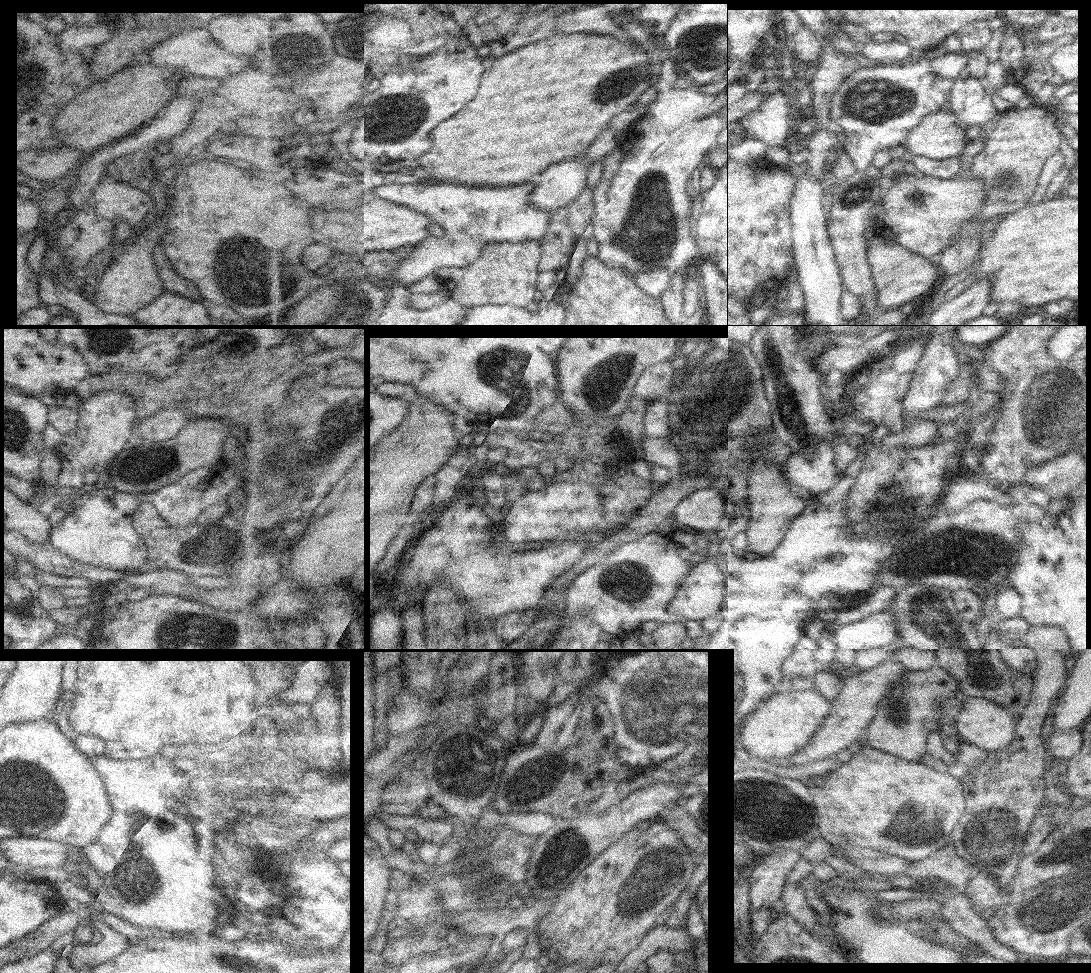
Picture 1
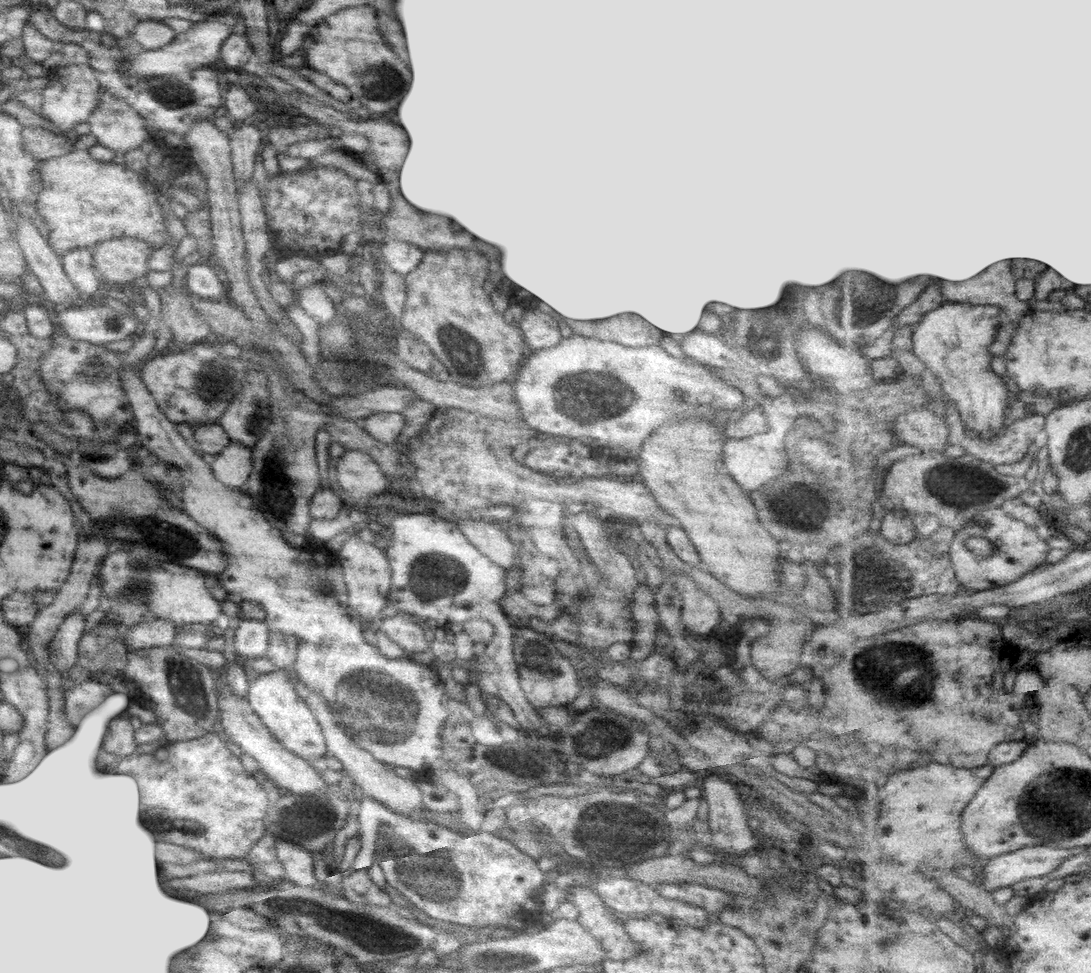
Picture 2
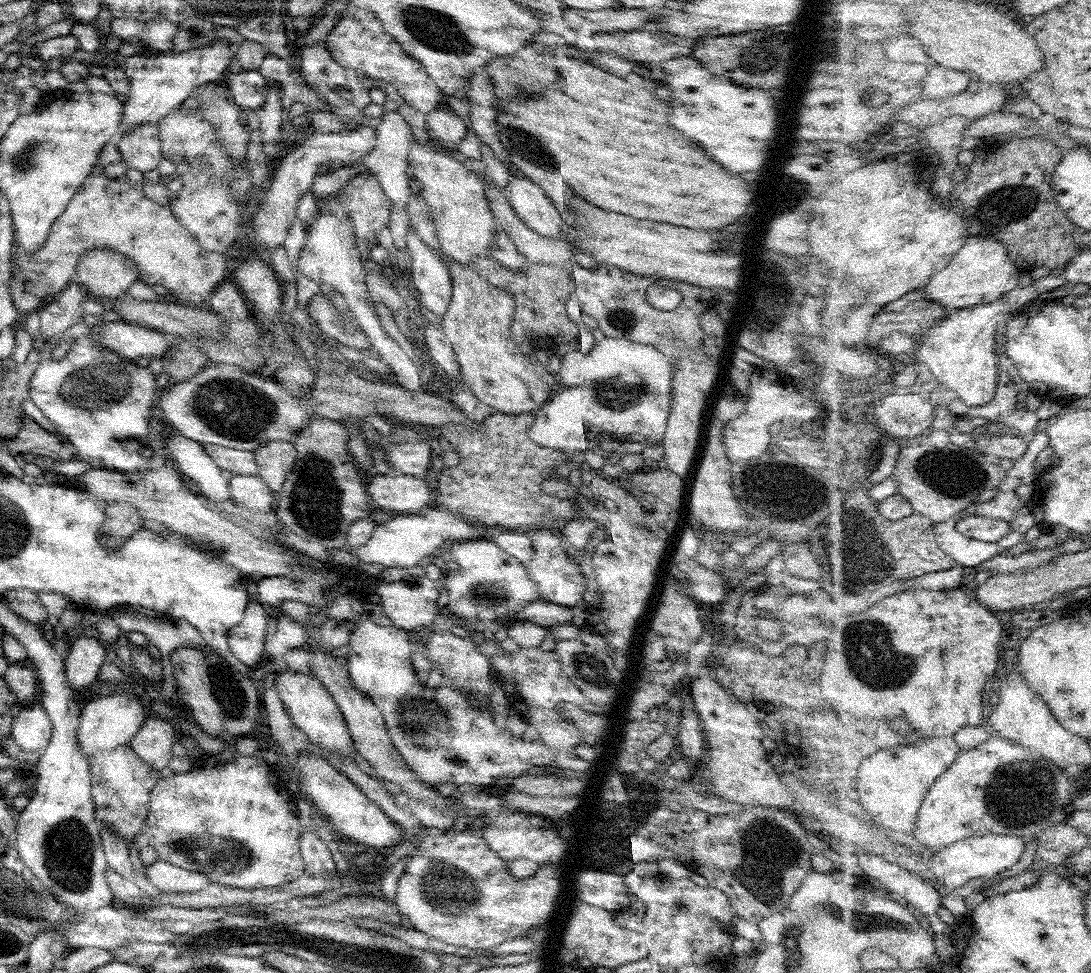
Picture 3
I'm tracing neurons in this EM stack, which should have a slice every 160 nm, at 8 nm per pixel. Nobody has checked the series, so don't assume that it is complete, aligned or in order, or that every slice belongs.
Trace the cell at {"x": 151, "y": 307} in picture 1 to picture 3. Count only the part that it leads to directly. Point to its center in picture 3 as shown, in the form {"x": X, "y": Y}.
{"x": 960, "y": 350}

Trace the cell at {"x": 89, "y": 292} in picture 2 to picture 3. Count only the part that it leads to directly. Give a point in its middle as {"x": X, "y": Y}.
{"x": 63, "y": 312}

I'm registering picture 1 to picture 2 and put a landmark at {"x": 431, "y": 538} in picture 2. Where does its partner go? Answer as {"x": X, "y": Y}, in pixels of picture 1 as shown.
{"x": 632, "y": 550}

